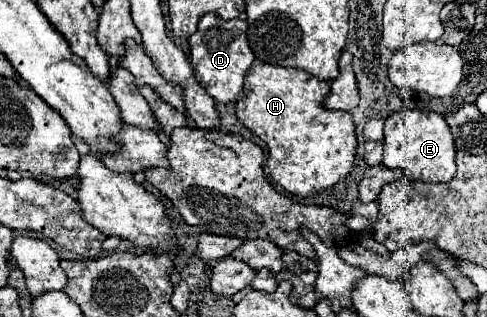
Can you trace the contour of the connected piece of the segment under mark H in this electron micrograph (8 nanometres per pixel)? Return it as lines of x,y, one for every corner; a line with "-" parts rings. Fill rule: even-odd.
255,63
245,77
245,87
247,97
237,101
237,117
267,145
269,175
287,193
309,197
333,187
353,171
355,123
351,113
323,107
323,99
331,91
327,81
313,79
303,69

